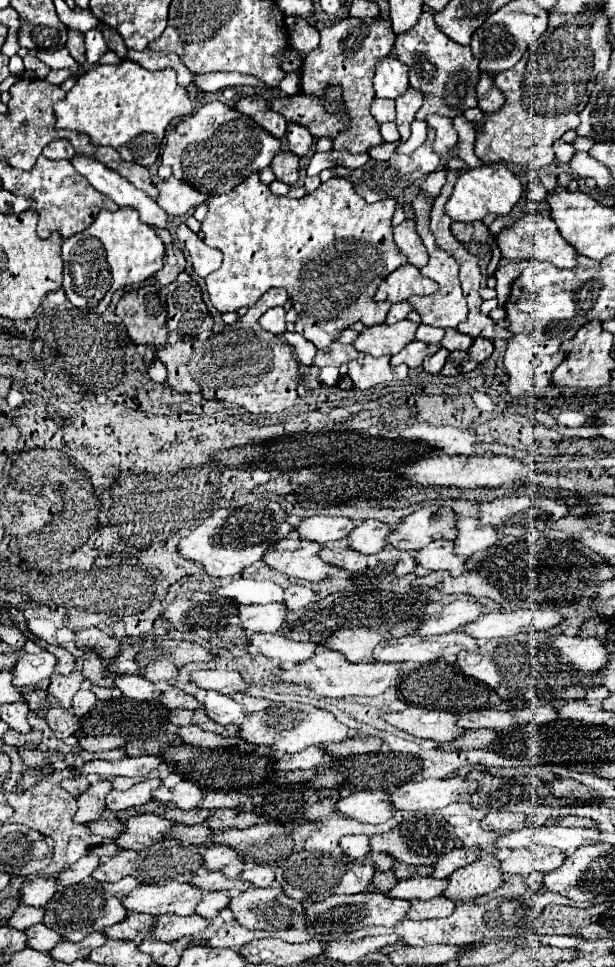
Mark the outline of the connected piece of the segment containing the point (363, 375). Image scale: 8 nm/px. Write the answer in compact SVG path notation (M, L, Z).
M369 353L365 355L363 363L359 361L351 361L349 363L349 377L353 381L353 385L357 389L369 389L381 383L391 383L391 381L403 381L407 377L409 367L401 365L401 367L393 367L389 363L389 357L369 357Z

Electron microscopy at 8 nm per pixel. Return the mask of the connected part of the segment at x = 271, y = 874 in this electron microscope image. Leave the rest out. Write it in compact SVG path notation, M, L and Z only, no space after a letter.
M273 863L273 865L249 865L241 873L241 879L253 883L255 887L269 887L275 881L275 869L277 869L277 863Z

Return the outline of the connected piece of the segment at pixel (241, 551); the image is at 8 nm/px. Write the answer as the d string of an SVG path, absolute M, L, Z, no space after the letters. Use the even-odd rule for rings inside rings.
M257 499L239 509L217 509L197 529L179 541L179 551L185 559L203 563L213 577L233 577L245 567L259 563L269 545L291 535L295 527L287 523L287 511L273 499Z

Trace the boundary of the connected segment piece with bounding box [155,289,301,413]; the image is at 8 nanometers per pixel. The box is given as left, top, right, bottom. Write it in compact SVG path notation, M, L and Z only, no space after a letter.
M269 289L235 325L225 325L223 335L217 333L207 341L191 339L155 347L155 355L169 371L169 385L181 393L207 393L209 399L223 399L241 405L249 413L281 413L295 405L295 387L301 373L293 349L283 339L279 339L277 345L269 345L267 331L265 337L257 337L257 333L253 333L253 325L257 325L257 319L267 309L277 305L283 307L287 301L289 295L285 289Z

